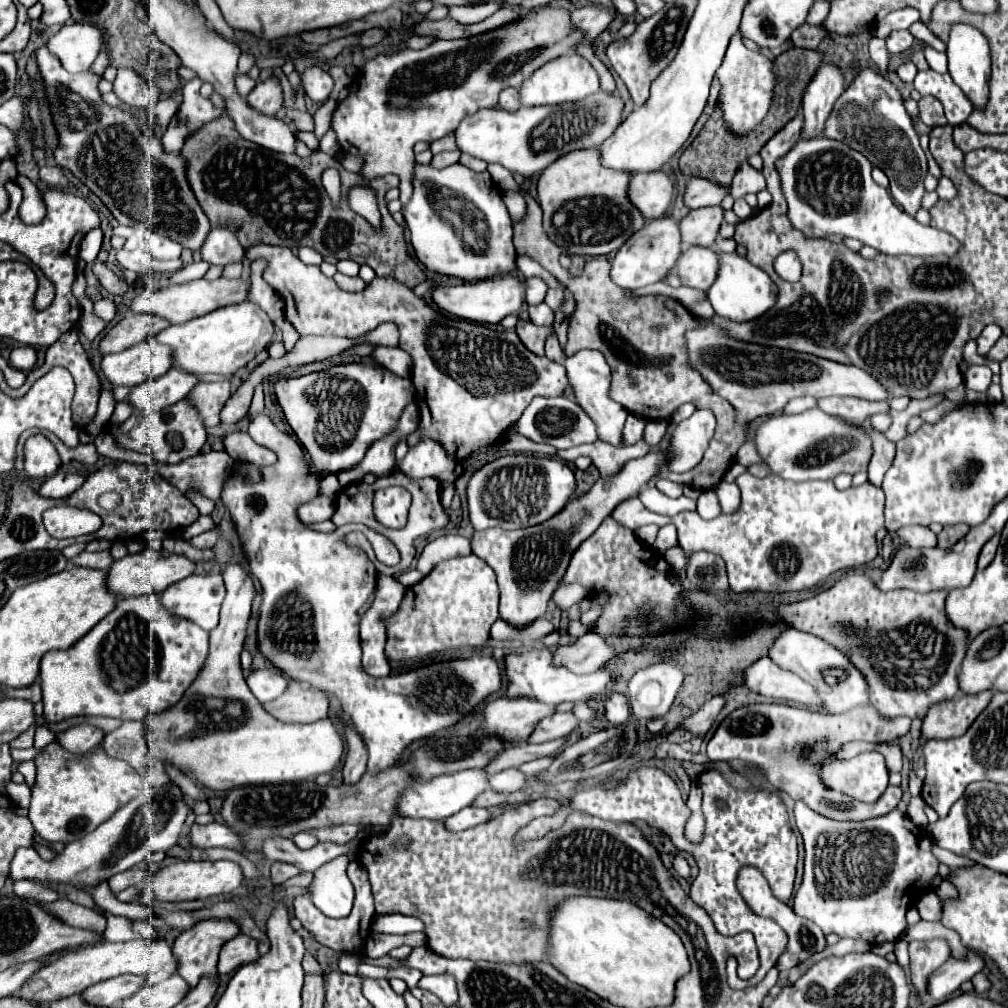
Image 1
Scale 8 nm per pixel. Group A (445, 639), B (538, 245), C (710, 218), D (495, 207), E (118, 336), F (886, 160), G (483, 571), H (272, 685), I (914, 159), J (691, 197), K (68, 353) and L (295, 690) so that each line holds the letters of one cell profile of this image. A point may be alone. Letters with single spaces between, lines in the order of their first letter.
A G
B
C
D
E
F I
H
J
K
L

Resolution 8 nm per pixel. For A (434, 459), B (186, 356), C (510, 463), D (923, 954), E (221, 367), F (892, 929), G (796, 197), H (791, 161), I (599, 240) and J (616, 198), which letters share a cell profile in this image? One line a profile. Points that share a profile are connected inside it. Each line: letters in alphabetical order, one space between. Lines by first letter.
A
B E
C
D
F
G H
I J

